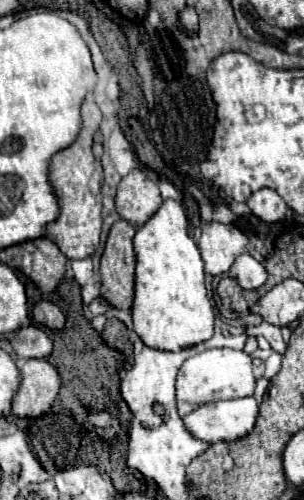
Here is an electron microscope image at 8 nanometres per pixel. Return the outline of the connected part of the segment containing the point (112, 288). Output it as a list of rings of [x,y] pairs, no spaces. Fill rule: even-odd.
[[[119,219],[105,243],[101,255],[101,297],[115,309],[129,309],[133,305],[133,281],[135,281],[135,251],[133,251],[135,227]]]

